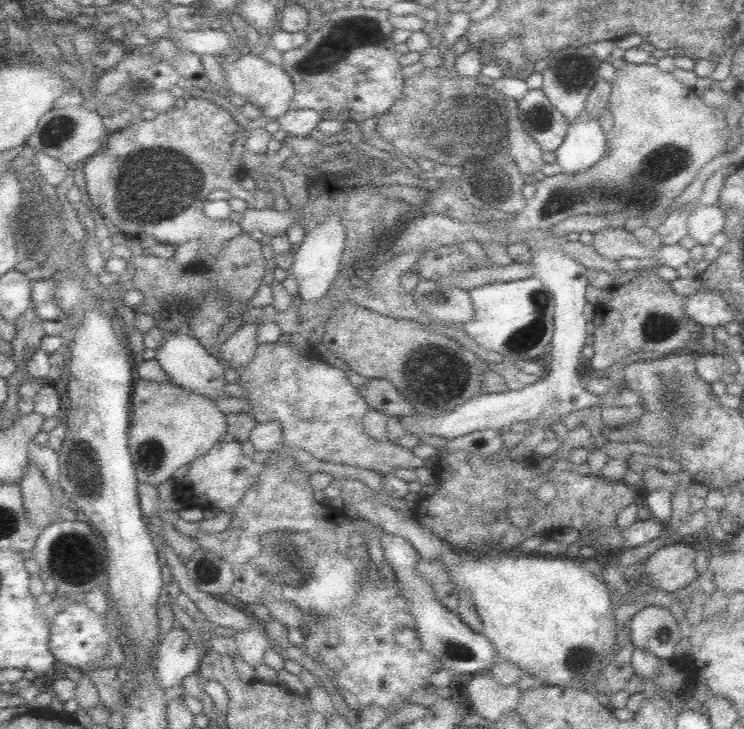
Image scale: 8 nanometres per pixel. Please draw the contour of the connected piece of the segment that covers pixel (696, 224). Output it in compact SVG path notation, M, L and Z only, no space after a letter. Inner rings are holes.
M697 204L696 208L690 211L688 235L705 248L716 234L723 232L724 224L726 215L722 208Z

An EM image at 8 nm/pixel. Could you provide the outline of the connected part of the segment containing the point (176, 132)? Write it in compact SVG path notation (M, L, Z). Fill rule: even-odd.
M195 91L193 96L186 100L183 108L172 106L158 113L154 119L140 118L136 122L126 124L118 132L110 133L108 140L104 142L104 148L98 154L90 156L82 166L87 190L86 202L94 207L104 220L110 220L119 234L129 239L152 235L160 244L177 247L194 238L201 240L203 248L193 259L192 265L206 275L211 272L220 252L242 233L239 222L232 222L230 218L212 220L204 215L202 204L206 202L208 195L220 188L229 192L233 198L246 202L248 208L258 210L273 208L275 189L272 185L245 190L240 185L245 170L230 161L232 144L242 132L247 131L232 118L224 106L216 106L209 96Z

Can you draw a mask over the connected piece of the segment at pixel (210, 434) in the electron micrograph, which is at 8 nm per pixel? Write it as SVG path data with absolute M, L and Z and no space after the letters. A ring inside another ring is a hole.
M139 379L134 384L132 406L134 406L134 410L129 415L127 441L130 455L134 459L136 476L141 484L151 484L157 487L158 484L166 482L168 478L172 479L172 474L178 468L189 465L198 457L204 456L216 443L220 442L219 438L227 432L226 414L216 406L214 400L186 390L172 382Z

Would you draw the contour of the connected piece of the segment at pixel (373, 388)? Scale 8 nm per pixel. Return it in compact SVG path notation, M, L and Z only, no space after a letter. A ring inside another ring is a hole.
M370 379L366 385L360 386L358 389L370 409L384 410L389 416L397 416L407 420L416 416L412 405L387 380Z

